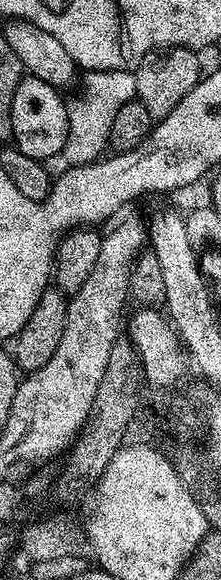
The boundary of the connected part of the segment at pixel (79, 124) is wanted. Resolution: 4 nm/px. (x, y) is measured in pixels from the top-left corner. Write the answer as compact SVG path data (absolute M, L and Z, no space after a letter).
M131 70L87 72L83 82L83 100L72 103L67 110L67 137L61 153L68 165L91 164L108 151L113 118L120 104L136 99L137 82Z

